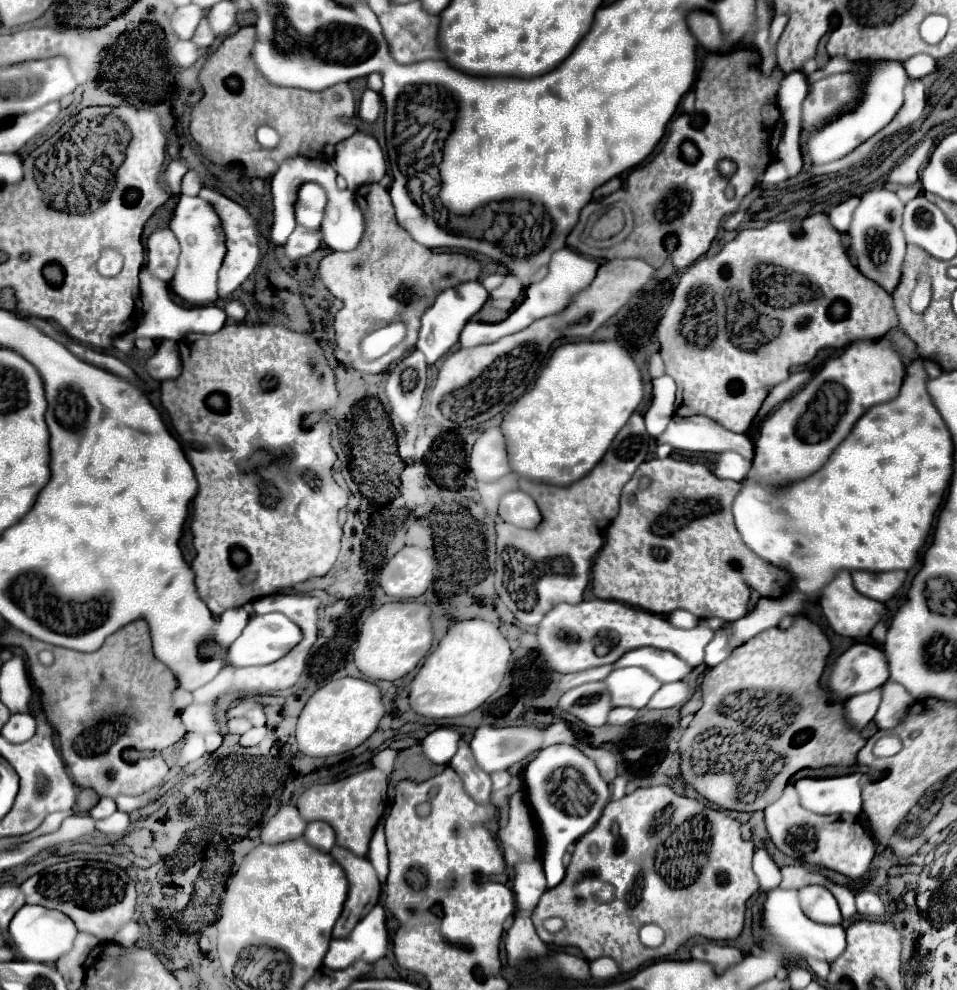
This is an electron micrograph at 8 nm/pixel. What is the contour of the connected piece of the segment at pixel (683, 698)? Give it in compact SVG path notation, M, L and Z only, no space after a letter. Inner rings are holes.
M686 681L678 683L666 683L662 689L652 697L648 703L648 709L668 709L676 705L684 705L694 695L694 689Z

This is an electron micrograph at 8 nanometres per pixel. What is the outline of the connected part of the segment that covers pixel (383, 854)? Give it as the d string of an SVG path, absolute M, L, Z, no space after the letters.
M370 843L370 851L368 851L368 859L374 865L380 883L386 881L388 875L388 851L386 851L386 843Z

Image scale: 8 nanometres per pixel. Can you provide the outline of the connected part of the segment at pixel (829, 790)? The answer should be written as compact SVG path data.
M852 773L838 779L800 779L796 791L800 803L814 813L832 815L832 813L850 813L860 815L860 773Z

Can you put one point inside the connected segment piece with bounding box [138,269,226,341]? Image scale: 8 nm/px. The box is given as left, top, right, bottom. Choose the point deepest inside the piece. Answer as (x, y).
(163, 319)

